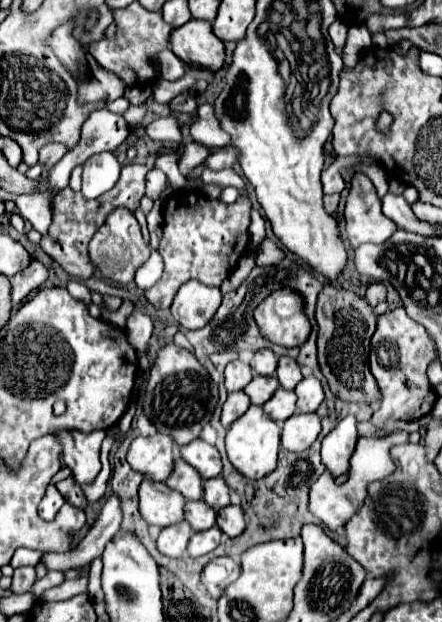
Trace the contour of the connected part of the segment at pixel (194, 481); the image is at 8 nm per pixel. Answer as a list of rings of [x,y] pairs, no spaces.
[[[175,444],[173,448],[173,454],[175,454],[175,462],[173,462],[173,472],[171,476],[165,480],[165,484],[183,494],[185,500],[199,500],[203,496],[203,480],[199,478],[197,470],[189,464],[183,462],[183,458],[179,456],[179,446]]]

